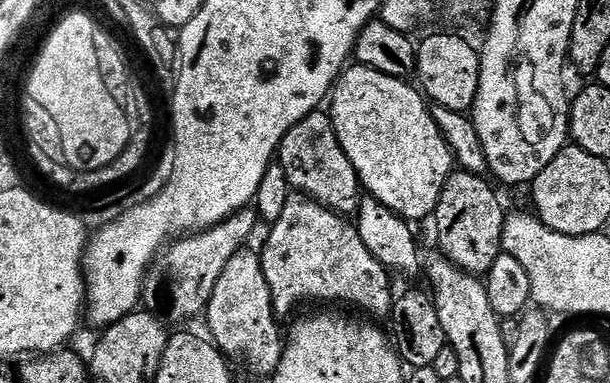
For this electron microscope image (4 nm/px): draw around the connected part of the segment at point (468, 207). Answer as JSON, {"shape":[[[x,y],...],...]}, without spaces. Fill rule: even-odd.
{"shape":[[[458,169],[450,174],[441,189],[439,204],[431,215],[433,230],[437,233],[440,257],[467,274],[484,276],[491,264],[502,254],[501,232],[507,210],[501,207],[497,194],[485,183],[486,179],[467,170]]]}

